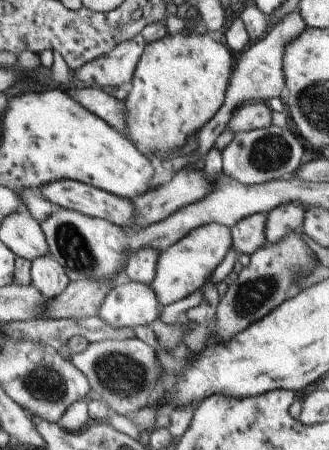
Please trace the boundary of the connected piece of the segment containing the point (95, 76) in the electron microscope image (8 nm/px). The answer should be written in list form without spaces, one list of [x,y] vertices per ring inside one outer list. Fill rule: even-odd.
[[[164,19],[162,22],[148,24],[130,41],[123,41],[120,45],[117,45],[112,52],[108,52],[105,56],[99,57],[97,60],[91,61],[84,65],[84,67],[81,67],[77,71],[77,77],[74,79],[74,82],[79,86],[88,86],[94,83],[94,85],[100,85],[100,87],[112,87],[114,89],[115,87],[120,87],[122,83],[132,82],[145,49],[151,43],[163,40],[168,35],[167,19]]]

